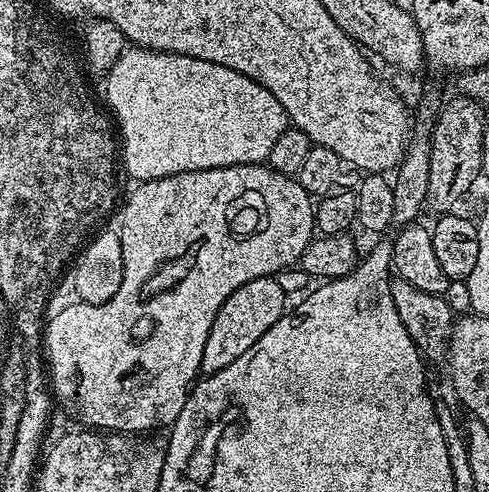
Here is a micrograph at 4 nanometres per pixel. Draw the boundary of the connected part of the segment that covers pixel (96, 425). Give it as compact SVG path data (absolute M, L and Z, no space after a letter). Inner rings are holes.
M266 163L184 171L160 179L143 181L133 187L135 189L131 191L126 205L119 204L115 208L105 222L106 230L77 254L68 272L59 280L52 301L54 305L62 306L55 313L53 310L45 322L44 353L48 358L48 373L52 383L54 379L54 393L58 396L59 403L76 420L82 421L78 423L95 431L146 435L154 431L150 429L165 430L173 425L174 420L180 415L186 398L190 396L191 389L202 373L204 343L208 339L208 331L212 331L212 319L216 319L216 311L220 311L224 299L228 299L228 295L232 295L236 287L244 287L244 283L252 283L252 279L273 277L281 273L284 267L294 267L301 262L304 247L308 247L308 243L316 236L315 202L310 193L304 191L304 187L291 174L278 173ZM106 277L118 277L118 286L111 293L106 290Z

